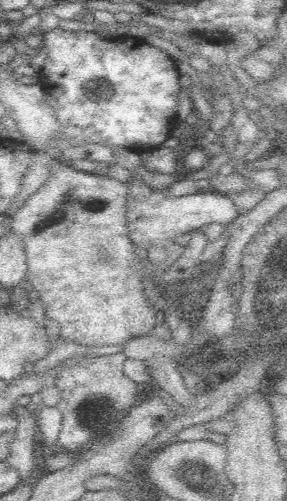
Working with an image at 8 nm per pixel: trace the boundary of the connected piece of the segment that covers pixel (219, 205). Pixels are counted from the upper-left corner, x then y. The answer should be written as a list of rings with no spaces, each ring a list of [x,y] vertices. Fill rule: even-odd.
[[[209,188],[194,195],[184,195],[184,197],[174,197],[169,191],[165,195],[152,192],[144,199],[128,199],[125,207],[128,235],[136,246],[144,249],[143,253],[146,253],[154,244],[165,245],[180,234],[190,233],[202,225],[221,223],[226,226],[238,213],[240,208],[234,204],[231,195]]]

